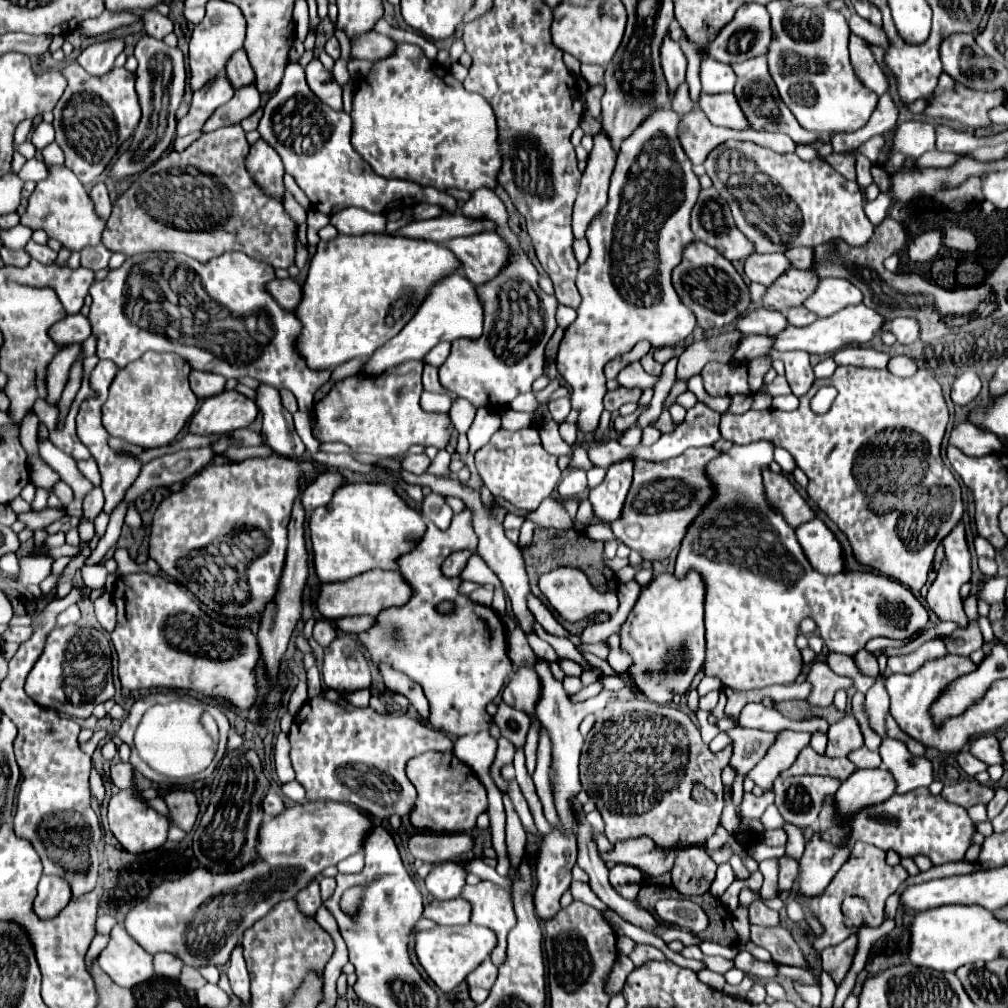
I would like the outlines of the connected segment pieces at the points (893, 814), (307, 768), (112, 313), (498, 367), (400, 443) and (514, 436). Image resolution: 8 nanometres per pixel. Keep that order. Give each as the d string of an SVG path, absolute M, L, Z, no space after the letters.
M916 788L906 794L894 794L892 798L866 806L858 810L848 820L838 820L838 808L834 796L826 796L820 816L818 816L818 832L820 838L838 846L838 842L854 842L862 840L874 844L882 850L894 850L902 858L904 856L928 856L934 866L946 862L958 862L964 858L970 848L970 838L976 832L974 822L966 814L966 810L958 804L946 802L942 796L930 794L928 788Z
M322 692L314 698L308 698L306 704L300 708L300 712L294 718L294 724L288 732L290 740L290 758L296 772L296 780L306 788L308 800L336 800L354 804L356 808L364 810L372 818L384 820L392 814L408 816L416 790L412 782L406 778L406 762L412 756L418 756L428 750L448 750L452 748L452 740L434 728L424 726L422 722L406 716L406 714L378 714L372 708L354 708L344 704L330 702Z
M230 252L224 254L220 258L214 258L208 264L200 264L192 258L186 256L178 256L178 266L180 270L194 270L192 282L180 284L180 302L176 304L176 308L180 310L178 316L172 316L166 308L166 300L160 304L148 302L142 294L142 288L136 286L136 282L132 282L130 274L134 268L134 260L128 258L120 268L110 270L110 274L100 280L94 282L94 286L90 288L90 296L92 296L92 306L90 306L90 324L92 324L92 334L98 338L98 358L106 358L112 360L114 364L118 364L118 368L134 362L140 354L154 350L154 352L174 352L180 354L182 358L186 358L194 370L202 370L202 372L214 372L214 374L222 374L224 378L242 378L242 376L250 376L256 378L264 384L270 384L278 390L288 388L296 400L300 402L300 412L310 412L312 402L314 402L314 394L316 390L320 390L328 380L330 380L330 370L310 370L306 360L298 354L296 348L296 340L298 334L302 332L302 322L298 320L296 314L290 314L288 310L280 308L278 302L274 302L274 298L268 294L266 284L270 280L274 280L274 268L266 266L264 262L258 262L254 258L250 258L248 254L242 252Z
M478 188L472 192L470 200L462 206L462 214L472 218L490 218L498 224L498 234L506 238L514 250L512 262L506 266L498 278L490 280L486 286L478 286L478 296L486 306L484 334L478 342L458 340L452 344L452 350L446 362L438 368L440 384L458 394L458 398L470 400L476 408L486 406L490 410L508 408L510 402L524 392L532 390L532 382L544 374L544 350L552 338L556 324L556 296L548 296L538 286L538 272L528 260L528 256L518 246L518 238L508 228L508 214L502 200L494 194L492 188Z
M410 360L402 362L394 368L384 370L378 376L348 376L344 380L338 380L332 384L328 394L314 404L314 438L318 442L342 442L352 452L360 454L388 454L398 456L404 454L410 446L422 444L422 446L436 446L444 448L450 442L450 436L454 434L454 424L448 414L438 412L424 412L420 408L420 392L422 392L422 362Z
M536 426L522 428L518 432L498 430L492 440L474 454L474 458L478 474L482 476L486 488L494 496L502 496L512 502L516 508L536 510L540 502L554 492L562 476L558 468L558 458L542 448Z

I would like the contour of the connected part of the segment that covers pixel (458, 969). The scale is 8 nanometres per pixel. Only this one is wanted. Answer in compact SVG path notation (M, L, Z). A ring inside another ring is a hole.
M434 926L430 930L422 930L416 934L416 956L428 972L428 976L434 980L434 984L444 992L452 992L458 984L466 980L466 976L472 970L476 970L486 958L490 958L496 944L496 934L484 926Z

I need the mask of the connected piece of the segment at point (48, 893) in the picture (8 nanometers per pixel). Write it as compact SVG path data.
M44 876L38 884L38 896L34 902L36 914L46 920L54 918L72 898L70 884L60 876Z

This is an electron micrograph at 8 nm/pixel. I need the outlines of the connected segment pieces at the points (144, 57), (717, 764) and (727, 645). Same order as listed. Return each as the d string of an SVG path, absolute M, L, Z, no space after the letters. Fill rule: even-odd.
M142 36L136 44L134 56L138 60L136 70L136 92L142 106L142 118L136 128L136 136L132 136L132 144L126 152L120 154L112 170L108 172L108 178L122 180L130 178L134 174L140 174L146 170L146 166L152 166L172 144L174 132L176 132L176 108L182 102L184 86L186 86L186 68L184 68L184 56L178 48L166 46L162 40L156 40L152 36Z
M652 700L610 702L604 712L598 714L594 728L586 736L580 758L580 782L588 796L596 802L596 808L606 824L604 834L612 844L626 838L648 836L664 850L674 846L694 846L698 842L706 842L720 824L720 814L724 808L720 772L724 766L728 766L730 756L732 746L716 754L710 752L708 744L704 744L700 738L698 726L676 706L656 704ZM694 782L702 782L716 794L714 806L702 806L692 800L690 792Z
M762 440L762 442L750 442L746 446L732 446L728 452L724 452L714 462L710 462L708 474L710 474L710 480L716 486L716 498L694 520L694 526L690 526L690 530L688 530L688 534L686 534L682 546L680 546L680 554L678 554L678 560L676 560L676 570L674 570L674 574L678 578L680 576L684 578L690 568L694 568L694 570L698 570L702 574L702 578L706 582L706 660L704 660L704 674L720 678L722 686L728 686L728 688L734 688L734 690L754 690L754 688L764 688L764 686L772 686L772 684L792 684L798 678L802 671L803 661L799 649L796 648L796 636L798 636L800 622L804 618L816 620L823 643L830 652L840 652L840 654L854 654L854 652L862 650L868 640L880 638L880 636L882 638L890 638L890 640L906 638L906 636L914 634L916 630L923 630L928 624L928 620L930 620L930 610L924 608L918 602L918 598L906 586L902 586L900 582L896 582L896 580L892 580L892 578L888 578L888 576L884 576L880 572L842 572L842 574L834 574L834 576L824 576L824 574L816 572L810 566L802 546L798 548L798 540L796 540L794 528L786 526L784 518L778 512L770 510L770 506L766 506L766 500L764 500L760 470L762 470L762 466L772 462L772 452L774 452L774 444L768 442L768 440Z

